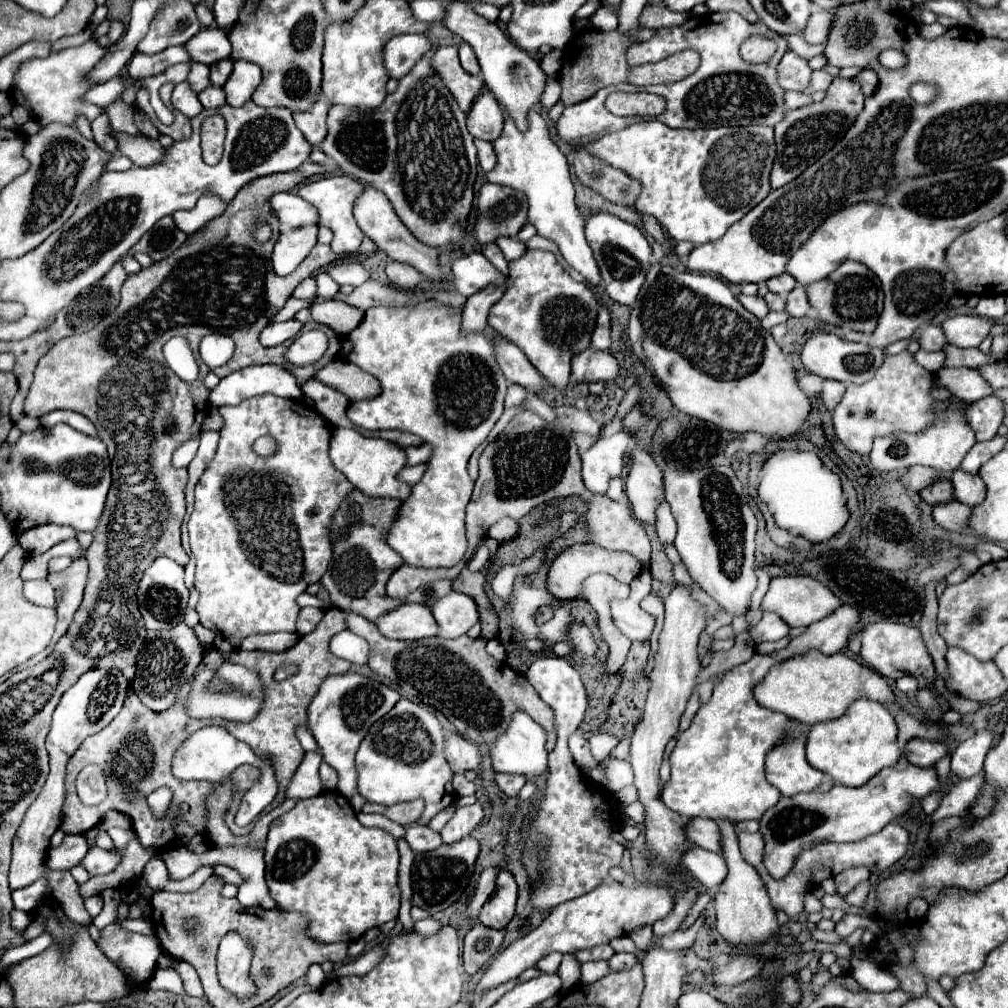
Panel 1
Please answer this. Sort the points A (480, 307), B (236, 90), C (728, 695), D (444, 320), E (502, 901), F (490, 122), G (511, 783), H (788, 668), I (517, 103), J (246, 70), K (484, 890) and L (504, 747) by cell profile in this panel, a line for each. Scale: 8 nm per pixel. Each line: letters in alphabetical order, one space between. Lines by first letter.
A
B J
C
D
E
F
G
H
I
K
L

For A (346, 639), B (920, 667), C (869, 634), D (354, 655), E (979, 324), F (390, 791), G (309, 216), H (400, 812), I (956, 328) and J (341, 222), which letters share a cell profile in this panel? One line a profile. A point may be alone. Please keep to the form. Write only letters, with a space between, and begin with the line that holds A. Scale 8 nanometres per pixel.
A D
B C
E I
F
G
H
J

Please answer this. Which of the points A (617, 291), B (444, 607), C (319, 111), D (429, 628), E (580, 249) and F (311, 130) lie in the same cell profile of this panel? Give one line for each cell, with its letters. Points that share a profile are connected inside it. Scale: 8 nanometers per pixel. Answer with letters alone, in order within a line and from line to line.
A
B
C F
D
E

